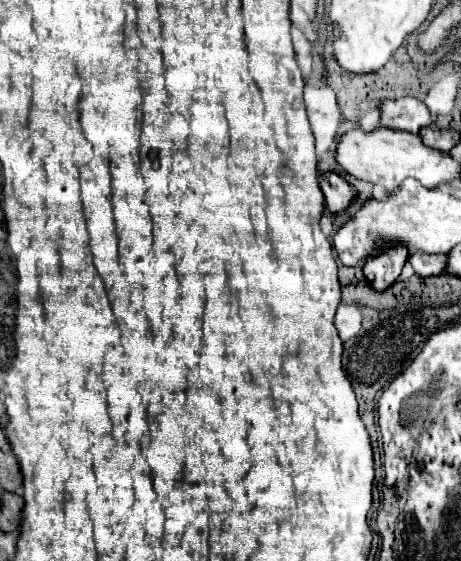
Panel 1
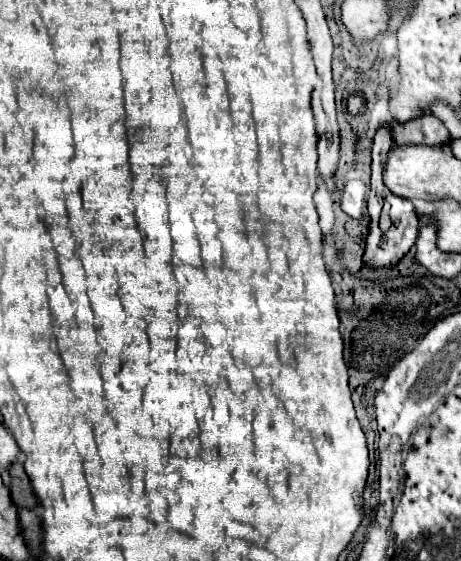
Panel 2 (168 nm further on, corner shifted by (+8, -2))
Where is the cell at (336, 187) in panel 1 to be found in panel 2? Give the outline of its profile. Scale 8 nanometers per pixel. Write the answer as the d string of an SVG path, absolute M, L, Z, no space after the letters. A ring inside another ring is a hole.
M350 179L344 183L344 189L340 191L340 209L354 217L360 219L366 211L366 185L362 181Z

